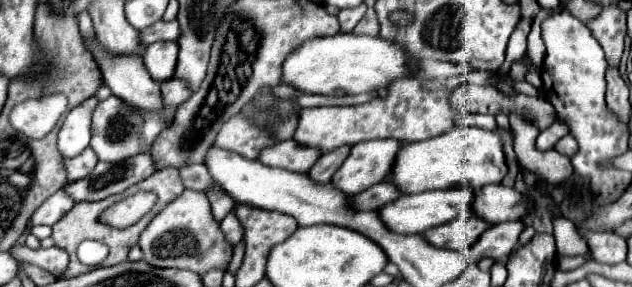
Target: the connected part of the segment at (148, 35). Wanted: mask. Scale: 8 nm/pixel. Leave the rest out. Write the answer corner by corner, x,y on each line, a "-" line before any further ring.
159,20
159,22
155,22
153,26
149,26
141,32
141,42
145,46
149,46
153,42
159,42
159,40
177,42
179,40
179,22
177,20
171,20
171,22

